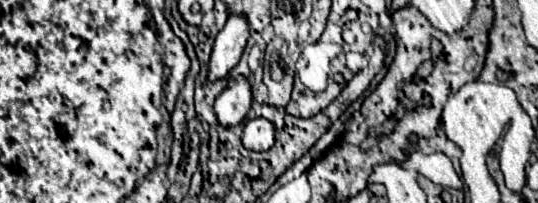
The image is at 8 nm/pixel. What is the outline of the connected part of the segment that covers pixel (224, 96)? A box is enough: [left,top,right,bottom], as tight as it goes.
[215,76,251,126]

